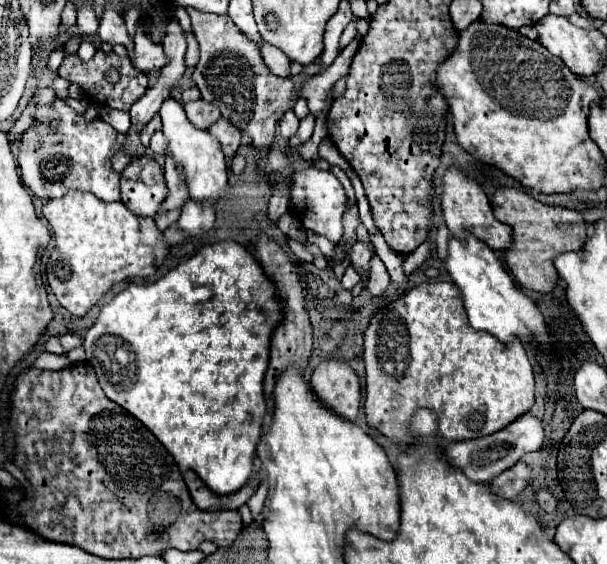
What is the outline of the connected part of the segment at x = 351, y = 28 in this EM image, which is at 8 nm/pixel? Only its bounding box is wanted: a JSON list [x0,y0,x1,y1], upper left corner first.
[340,16,360,50]

